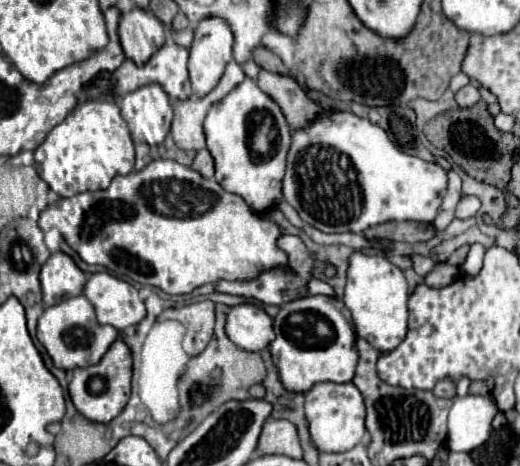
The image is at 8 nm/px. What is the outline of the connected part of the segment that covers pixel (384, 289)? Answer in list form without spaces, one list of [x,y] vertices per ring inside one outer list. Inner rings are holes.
[[[360,252],[350,256],[346,272],[346,292],[342,300],[352,314],[356,334],[368,340],[378,350],[394,350],[404,340],[408,322],[408,284],[404,272],[384,256],[368,256]]]

